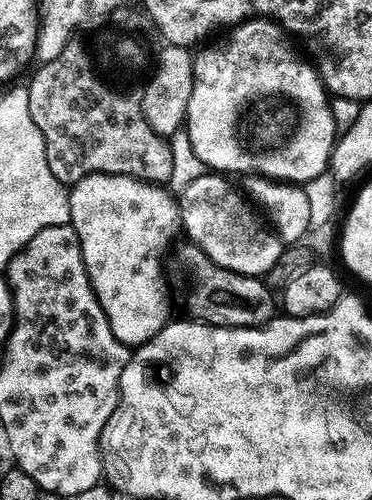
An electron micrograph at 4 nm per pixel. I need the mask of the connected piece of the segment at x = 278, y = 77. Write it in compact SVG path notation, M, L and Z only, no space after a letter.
M251 18L249 21L241 23L240 26L232 27L225 36L226 38L222 42L217 42L214 46L206 45L201 48L206 48L206 50L198 49L193 60L193 87L191 88L191 100L187 100L187 112L185 113L183 128L189 135L191 146L195 148L195 154L203 160L210 171L224 172L229 176L256 173L281 182L292 182L294 184L310 182L316 174L322 173L328 167L329 158L333 155L333 143L339 137L336 132L335 120L332 119L330 95L321 83L321 78L317 75L316 69L300 53L297 55L289 47L290 39L285 31L277 23L271 22L267 18Z

